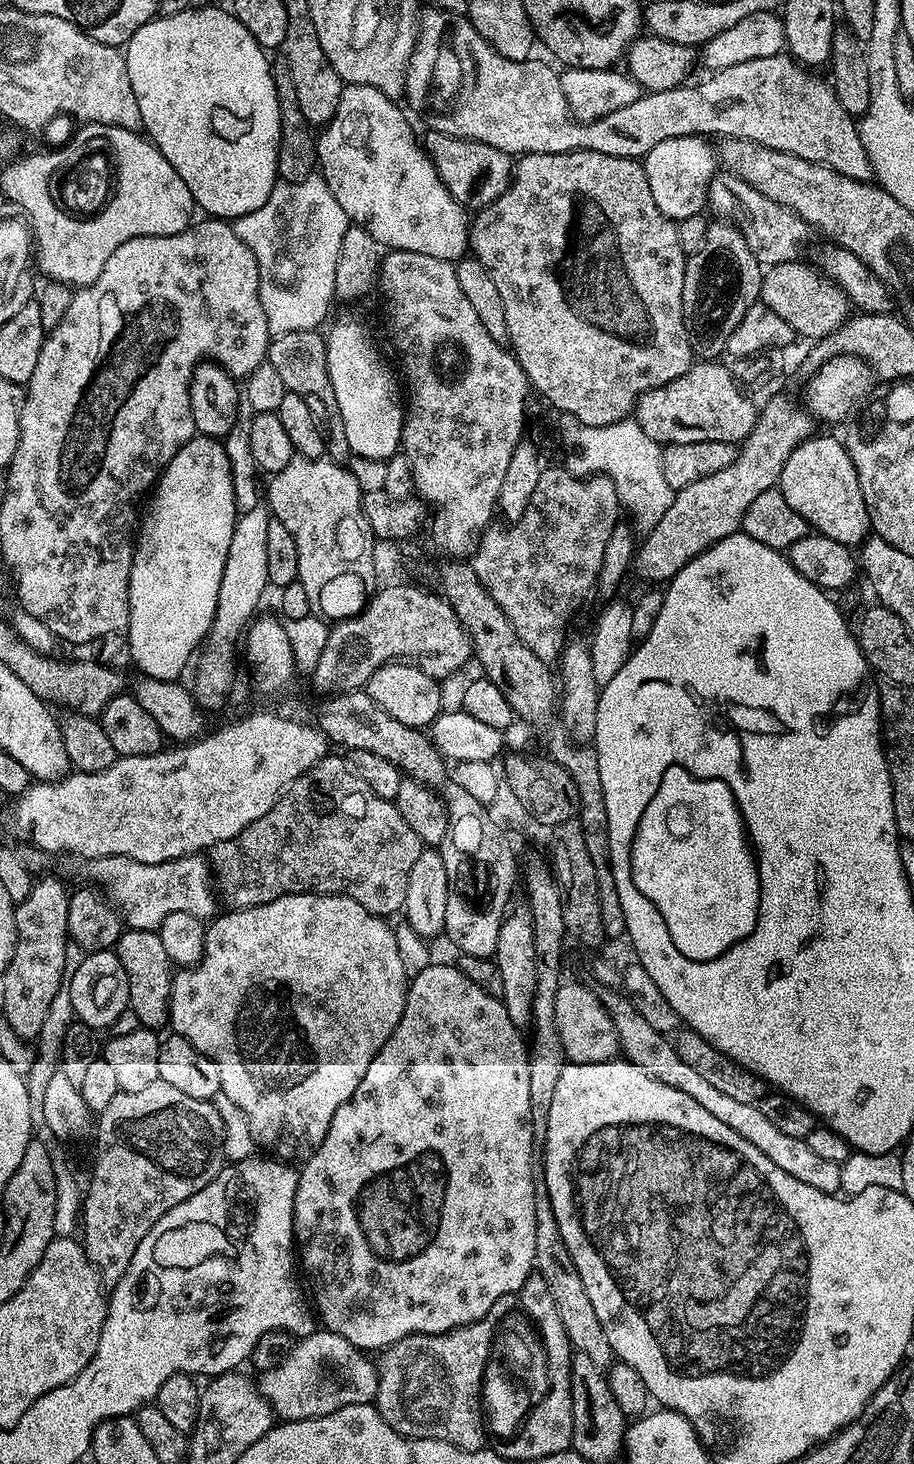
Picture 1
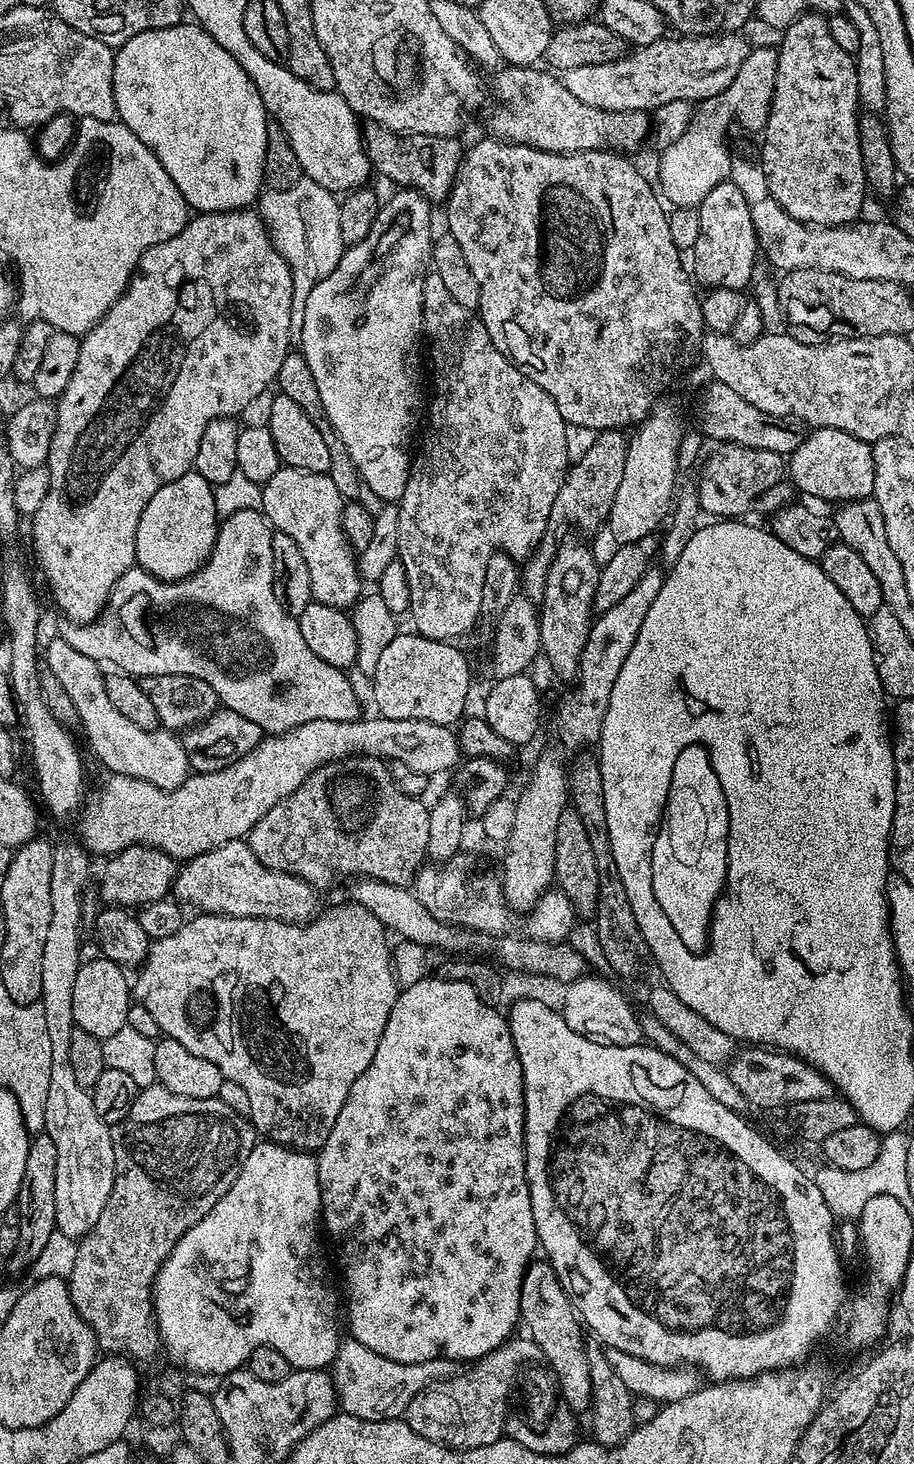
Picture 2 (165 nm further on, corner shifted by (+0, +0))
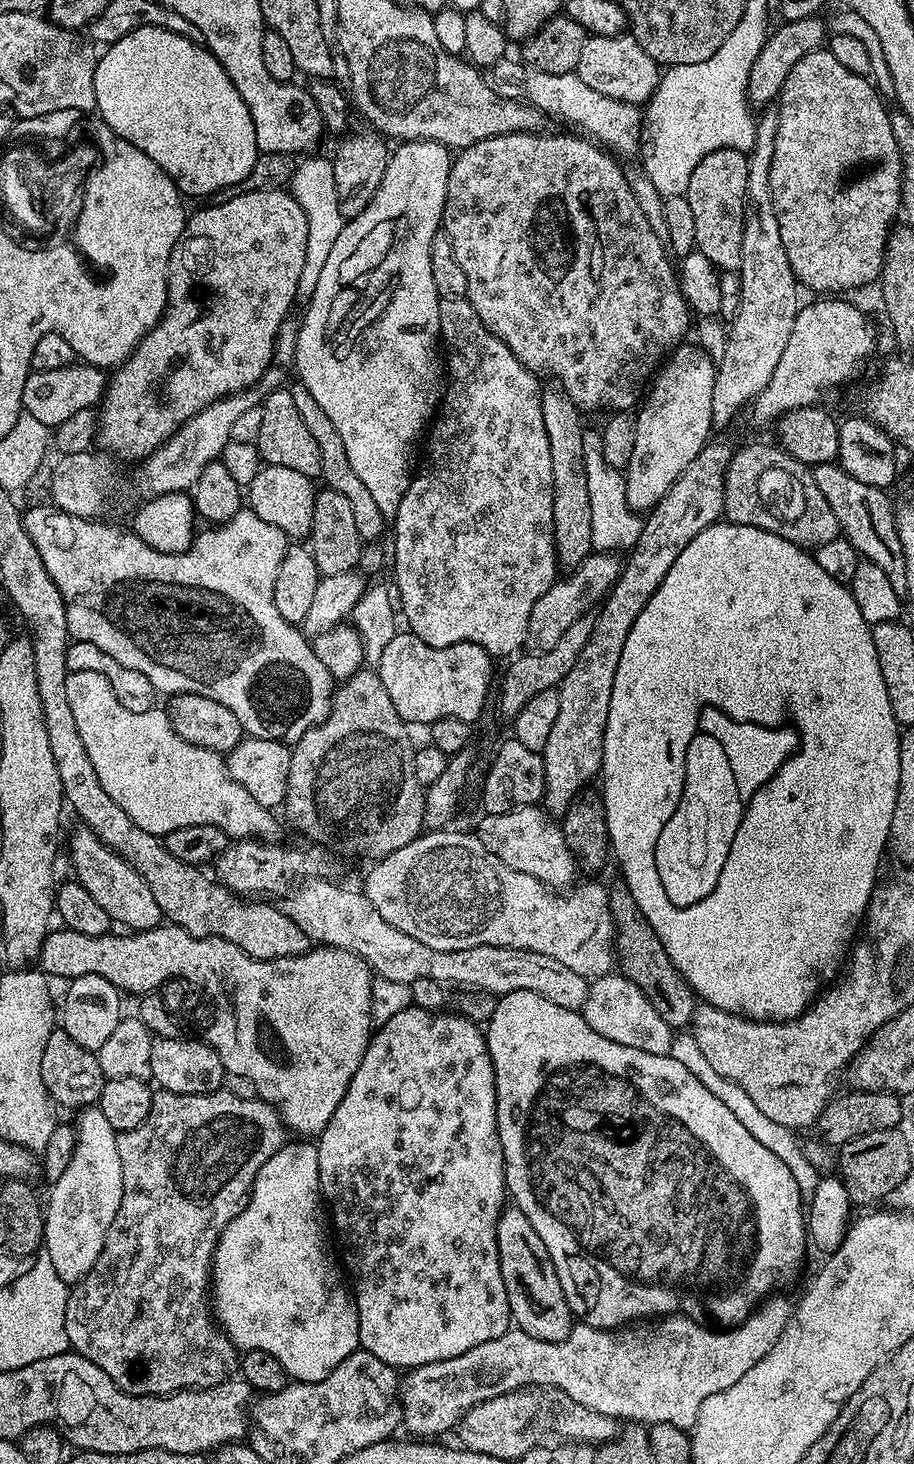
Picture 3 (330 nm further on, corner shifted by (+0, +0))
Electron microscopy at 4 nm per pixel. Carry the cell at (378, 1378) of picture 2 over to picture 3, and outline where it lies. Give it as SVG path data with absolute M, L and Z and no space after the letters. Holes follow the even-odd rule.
M769 1295L741 1324L727 1330L716 1330L720 1332L711 1332L700 1325L703 1323L683 1314L661 1316L651 1322L636 1322L614 1329L576 1322L562 1342L542 1342L538 1338L530 1338L530 1334L525 1332L510 1330L497 1340L482 1342L482 1346L474 1346L474 1350L458 1354L458 1358L446 1358L411 1369L398 1388L403 1427L408 1427L413 1437L436 1438L439 1432L448 1432L451 1428L453 1431L474 1406L507 1392L519 1392L521 1388L535 1386L562 1390L562 1394L574 1398L574 1402L620 1422L645 1426L670 1423L683 1430L691 1429L702 1402L706 1402L710 1394L718 1394L734 1386L734 1382L738 1382L750 1366L762 1362L770 1346L778 1342L778 1334L786 1330L794 1304L791 1299L788 1301L786 1297L776 1295Z

